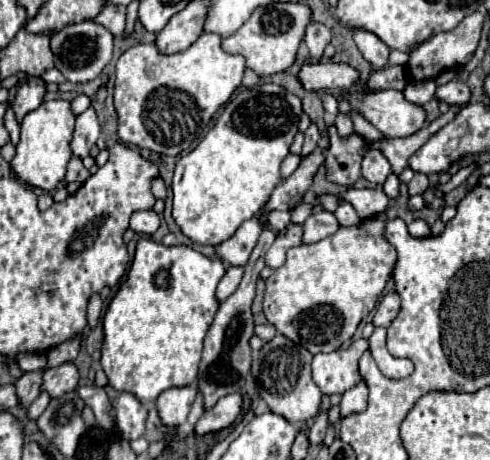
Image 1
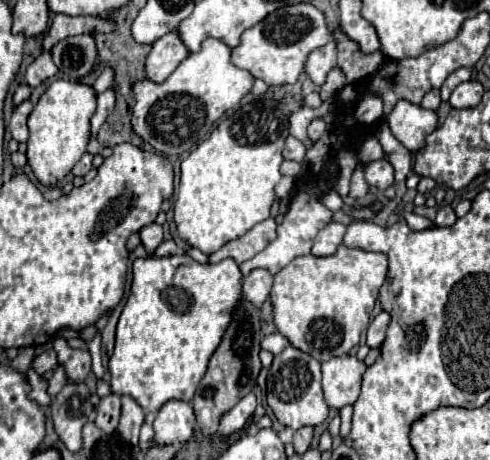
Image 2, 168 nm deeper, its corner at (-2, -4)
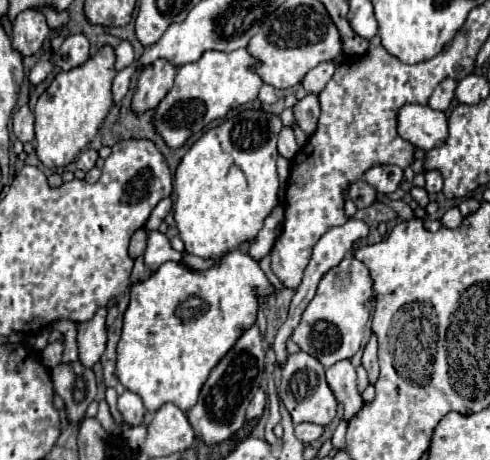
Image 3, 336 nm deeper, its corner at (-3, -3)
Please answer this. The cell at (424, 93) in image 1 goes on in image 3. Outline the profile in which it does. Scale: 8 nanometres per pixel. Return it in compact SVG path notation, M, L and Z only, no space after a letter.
M444 79L432 93L430 97L430 107L438 109L438 111L446 111L454 99L454 89L456 89L456 81L454 79Z

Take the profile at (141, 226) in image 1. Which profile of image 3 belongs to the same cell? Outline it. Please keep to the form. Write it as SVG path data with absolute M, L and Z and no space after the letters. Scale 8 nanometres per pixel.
M160 231L148 233L148 247L144 253L144 263L150 273L154 273L166 261L180 262L180 259L182 259L182 252L174 251L170 247L170 241L166 239L166 235L162 235Z

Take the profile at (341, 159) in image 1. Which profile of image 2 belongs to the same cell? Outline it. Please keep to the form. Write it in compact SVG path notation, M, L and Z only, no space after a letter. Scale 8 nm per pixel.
M359 166L359 168L355 168L355 172L353 172L353 176L351 176L349 196L351 196L351 198L361 198L361 196L367 194L367 190L369 190L369 186L367 186L367 182L365 182L365 178L363 178L363 168Z

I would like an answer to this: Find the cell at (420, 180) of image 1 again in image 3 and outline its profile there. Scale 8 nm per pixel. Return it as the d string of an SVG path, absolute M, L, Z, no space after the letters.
M426 171L426 191L440 193L442 191L442 175L438 171Z

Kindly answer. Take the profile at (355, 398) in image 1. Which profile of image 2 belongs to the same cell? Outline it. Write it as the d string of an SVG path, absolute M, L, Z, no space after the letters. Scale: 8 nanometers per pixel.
M343 406L343 408L339 410L339 414L341 414L341 436L345 438L345 436L349 434L349 430L351 430L351 416L353 416L353 406Z

